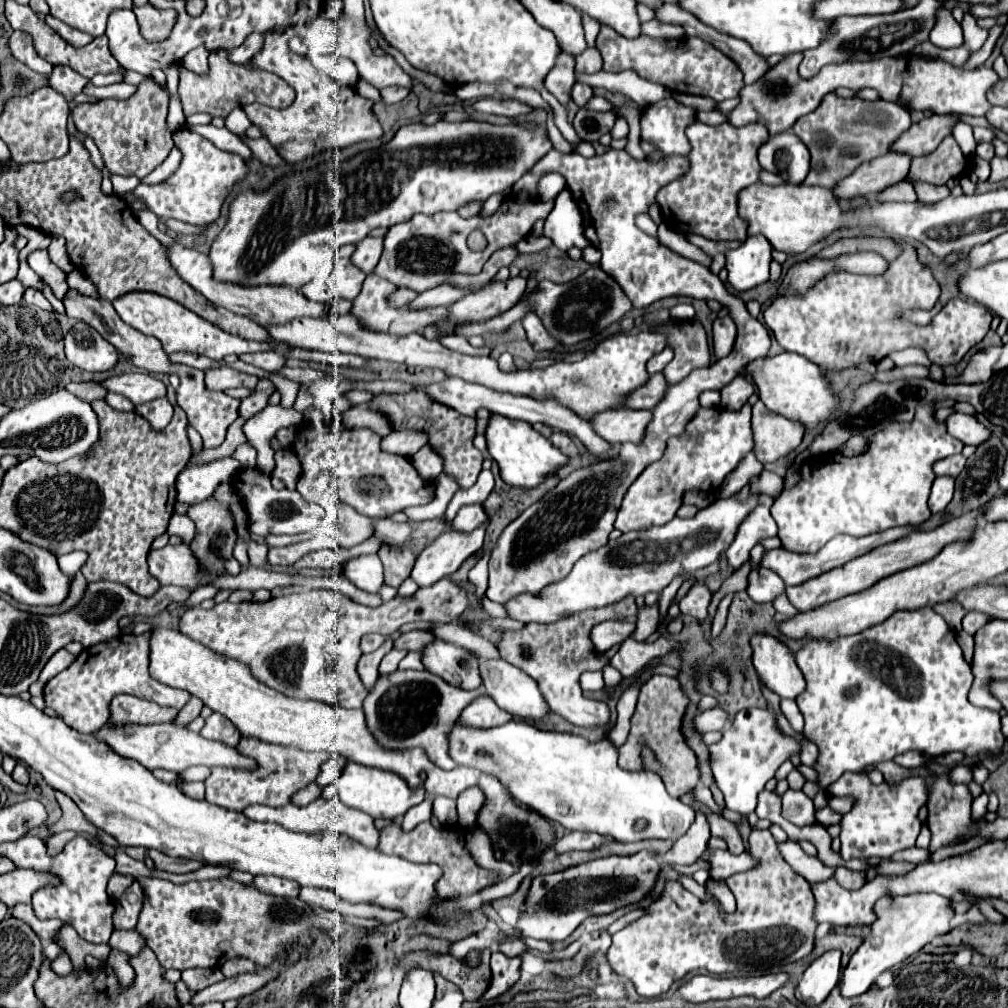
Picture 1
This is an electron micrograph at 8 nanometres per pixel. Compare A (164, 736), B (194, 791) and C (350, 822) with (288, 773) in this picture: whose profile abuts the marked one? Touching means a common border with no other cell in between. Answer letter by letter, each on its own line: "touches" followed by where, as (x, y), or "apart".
A: touches (240, 768)
B: touches (205, 789)
C: touches (266, 805)

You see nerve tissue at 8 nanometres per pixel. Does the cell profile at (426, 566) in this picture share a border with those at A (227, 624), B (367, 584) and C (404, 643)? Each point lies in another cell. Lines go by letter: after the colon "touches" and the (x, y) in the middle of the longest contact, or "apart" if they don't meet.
A: touches (433, 583)
B: apart
C: apart

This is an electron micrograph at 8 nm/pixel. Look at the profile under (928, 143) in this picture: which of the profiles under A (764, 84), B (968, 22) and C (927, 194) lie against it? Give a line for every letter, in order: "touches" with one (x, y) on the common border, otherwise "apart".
A: touches (942, 114)
B: apart
C: apart

